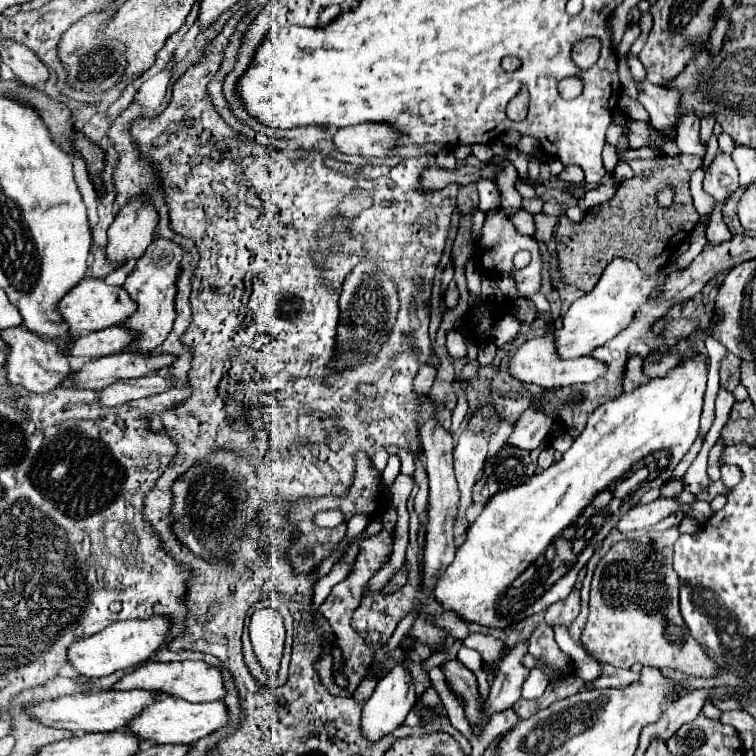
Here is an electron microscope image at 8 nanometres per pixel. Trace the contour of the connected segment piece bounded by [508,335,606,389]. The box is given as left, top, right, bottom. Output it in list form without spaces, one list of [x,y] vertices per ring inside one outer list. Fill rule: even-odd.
[[[550,335],[536,337],[530,341],[524,341],[516,353],[508,361],[508,373],[510,377],[522,381],[522,383],[534,383],[544,389],[554,389],[554,387],[564,387],[564,385],[576,385],[576,383],[592,383],[606,371],[606,365],[598,359],[578,357],[578,359],[558,359],[554,355],[554,343],[550,343]]]

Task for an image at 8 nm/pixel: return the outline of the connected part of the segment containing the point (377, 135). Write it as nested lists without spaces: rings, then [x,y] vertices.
[[[366,123],[358,127],[346,127],[334,133],[334,147],[338,153],[346,155],[362,155],[384,157],[396,147],[398,131],[390,131],[390,127],[382,127],[382,123]]]

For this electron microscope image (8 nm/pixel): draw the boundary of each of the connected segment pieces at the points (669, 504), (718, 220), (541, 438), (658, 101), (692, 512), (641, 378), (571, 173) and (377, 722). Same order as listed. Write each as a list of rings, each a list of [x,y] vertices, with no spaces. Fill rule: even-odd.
[[[656,499],[652,503],[646,503],[646,505],[636,505],[632,507],[626,515],[622,515],[622,519],[618,521],[616,529],[620,533],[626,533],[626,531],[638,531],[638,529],[648,529],[652,527],[654,523],[662,521],[664,517],[668,517],[670,513],[674,511],[684,511],[684,507],[674,501],[674,499]]]
[[[728,199],[716,205],[714,213],[712,213],[712,217],[710,217],[710,225],[708,225],[708,231],[706,231],[708,241],[714,241],[714,243],[718,241],[718,243],[722,243],[722,241],[732,239],[730,229],[722,223],[722,210],[727,201]]]
[[[528,407],[514,423],[514,431],[506,439],[506,445],[524,451],[538,449],[546,441],[550,427],[550,417],[544,417],[542,411],[530,411]]]
[[[648,79],[636,81],[638,101],[644,105],[644,109],[650,115],[650,121],[658,129],[672,127],[678,121],[678,93],[670,91],[668,87],[656,87]]]
[[[694,501],[694,503],[684,511],[684,515],[696,519],[698,523],[706,523],[706,519],[712,517],[712,509],[710,509],[710,505],[708,505],[706,501]]]
[[[632,355],[632,357],[628,359],[628,365],[626,365],[626,377],[632,379],[632,383],[634,383],[636,387],[648,381],[648,377],[646,377],[644,371],[642,371],[642,359],[640,359],[640,357]]]
[[[566,167],[566,169],[558,175],[558,179],[566,181],[566,183],[570,183],[570,185],[574,185],[574,187],[584,183],[584,175],[582,175],[582,169],[580,169],[580,167]]]
[[[396,665],[394,671],[386,677],[382,677],[372,693],[372,697],[366,701],[366,705],[362,707],[362,723],[360,723],[360,733],[366,741],[376,743],[382,737],[390,735],[396,727],[402,725],[402,721],[406,719],[406,715],[410,713],[410,709],[416,703],[416,693],[414,693],[414,685],[410,685],[410,675],[406,675],[404,665]]]

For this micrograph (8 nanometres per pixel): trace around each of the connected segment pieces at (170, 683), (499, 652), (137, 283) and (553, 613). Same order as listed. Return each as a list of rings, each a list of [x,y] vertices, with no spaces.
[[[178,661],[178,663],[154,663],[140,665],[132,673],[124,675],[112,689],[116,691],[130,691],[130,689],[144,689],[150,693],[166,693],[170,697],[180,697],[192,703],[202,701],[220,701],[224,697],[222,675],[216,667],[210,667],[204,661]]]
[[[470,633],[464,639],[464,645],[470,649],[476,649],[482,655],[484,665],[490,669],[498,669],[498,663],[508,653],[508,647],[500,639],[490,637],[490,635],[482,635],[482,633]]]
[[[154,239],[150,243],[150,247],[146,249],[146,255],[142,255],[142,259],[138,259],[136,267],[132,269],[132,273],[128,275],[126,283],[122,285],[128,291],[130,299],[136,301],[136,305],[138,305],[138,309],[122,323],[122,327],[138,333],[136,339],[124,351],[148,355],[170,333],[172,323],[176,319],[176,311],[174,311],[176,277],[178,277],[180,261],[182,261],[184,255],[186,255],[184,249],[178,247],[176,243],[170,243],[168,239]]]
[[[574,589],[566,599],[558,601],[546,609],[546,623],[550,623],[550,625],[560,623],[560,625],[568,627],[568,623],[572,623],[578,613],[580,613],[580,591]]]

